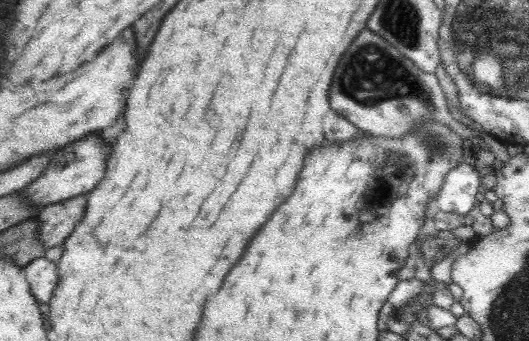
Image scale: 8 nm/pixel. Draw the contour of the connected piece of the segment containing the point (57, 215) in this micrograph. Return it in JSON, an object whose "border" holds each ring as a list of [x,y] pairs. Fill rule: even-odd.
{"border":[[[78,195],[65,201],[47,204],[40,209],[36,217],[40,223],[37,237],[43,249],[51,249],[65,242],[76,223],[83,217],[86,195]]]}

